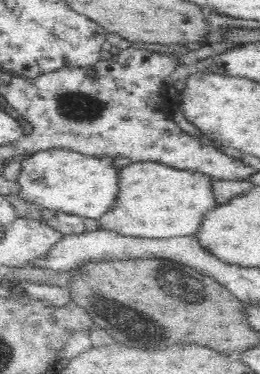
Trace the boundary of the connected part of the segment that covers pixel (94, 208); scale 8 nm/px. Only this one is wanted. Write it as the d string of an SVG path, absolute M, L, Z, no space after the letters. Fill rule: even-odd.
M55 147L41 150L38 153L22 158L23 171L18 182L22 189L22 197L39 207L59 209L71 215L80 215L99 221L100 217L110 212L120 196L120 183L122 170L115 167L115 156L89 156L78 153L72 149Z

